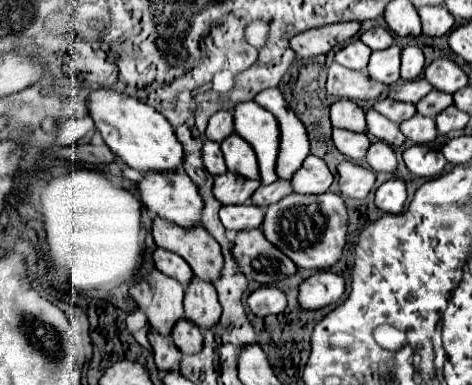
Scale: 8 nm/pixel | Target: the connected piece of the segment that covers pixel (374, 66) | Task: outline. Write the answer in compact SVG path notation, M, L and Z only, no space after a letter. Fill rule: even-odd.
M392 44L386 50L372 52L372 58L368 64L370 78L384 84L394 84L396 80L400 80L400 54L402 50L396 44Z

